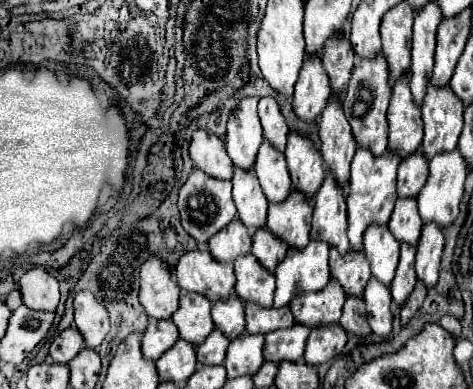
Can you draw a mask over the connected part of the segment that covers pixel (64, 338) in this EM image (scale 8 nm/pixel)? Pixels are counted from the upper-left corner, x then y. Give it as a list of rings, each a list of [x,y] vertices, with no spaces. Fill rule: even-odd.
[[[69,327],[65,331],[61,331],[55,341],[51,343],[51,349],[49,349],[49,355],[53,357],[53,361],[57,363],[69,363],[79,351],[81,351],[81,345],[83,345],[83,337],[77,329]]]

